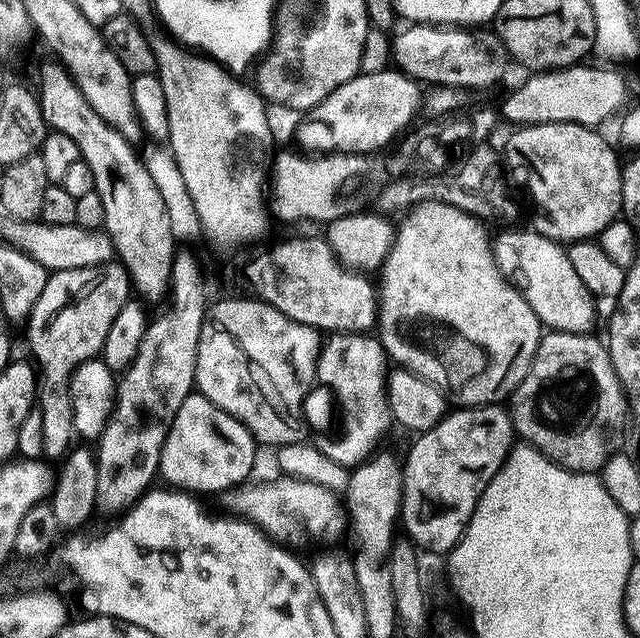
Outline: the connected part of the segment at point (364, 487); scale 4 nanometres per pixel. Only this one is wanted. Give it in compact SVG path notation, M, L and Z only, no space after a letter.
M376 454L364 463L352 468L349 477L349 487L343 492L343 503L347 508L347 519L351 524L351 531L357 534L357 543L361 548L357 551L356 562L384 564L390 555L395 540L393 526L398 526L401 513L401 485L403 482L403 467L393 455Z

